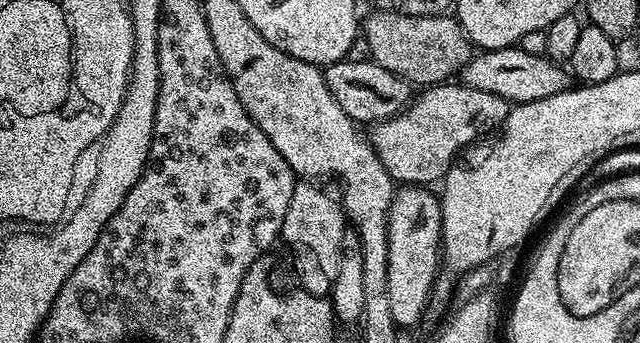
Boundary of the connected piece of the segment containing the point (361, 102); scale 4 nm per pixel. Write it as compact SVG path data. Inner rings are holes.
M345 57L337 63L327 64L323 72L326 89L330 89L342 113L346 113L346 117L350 117L357 125L375 125L394 117L414 98L413 88L405 79L390 73L390 69L382 69L382 65L372 62L371 58L354 61Z

